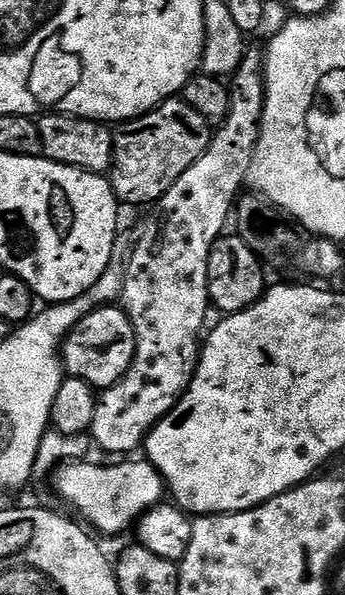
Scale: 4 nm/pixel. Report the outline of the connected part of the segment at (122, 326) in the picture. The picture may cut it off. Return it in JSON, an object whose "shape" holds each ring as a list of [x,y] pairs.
{"shape":[[[101,305],[76,323],[60,350],[64,370],[72,378],[86,379],[94,389],[114,387],[127,373],[135,357],[137,338],[124,310],[117,305]]]}

